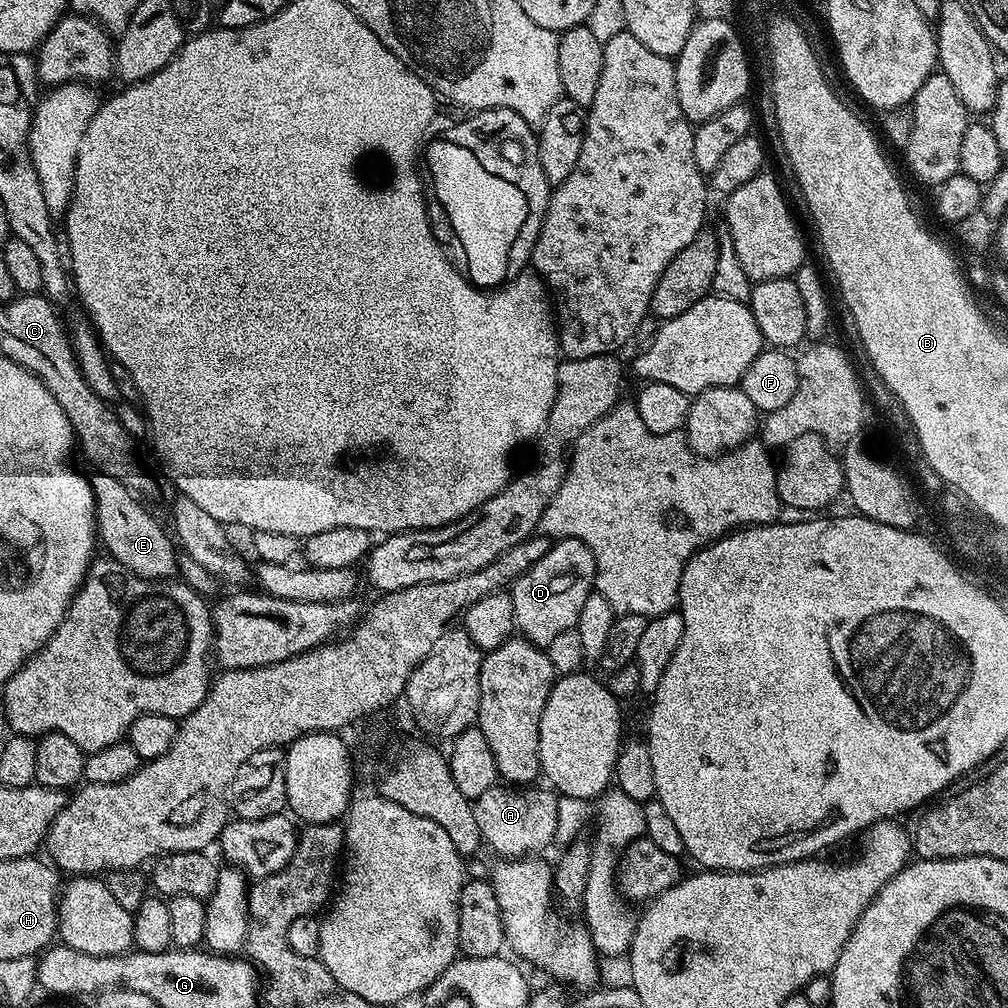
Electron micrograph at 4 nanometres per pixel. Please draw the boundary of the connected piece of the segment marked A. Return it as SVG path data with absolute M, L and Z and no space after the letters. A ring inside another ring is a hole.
M497 784L471 803L481 839L487 845L489 843L499 857L519 858L538 854L555 841L559 797L551 789L536 787L515 788Z

